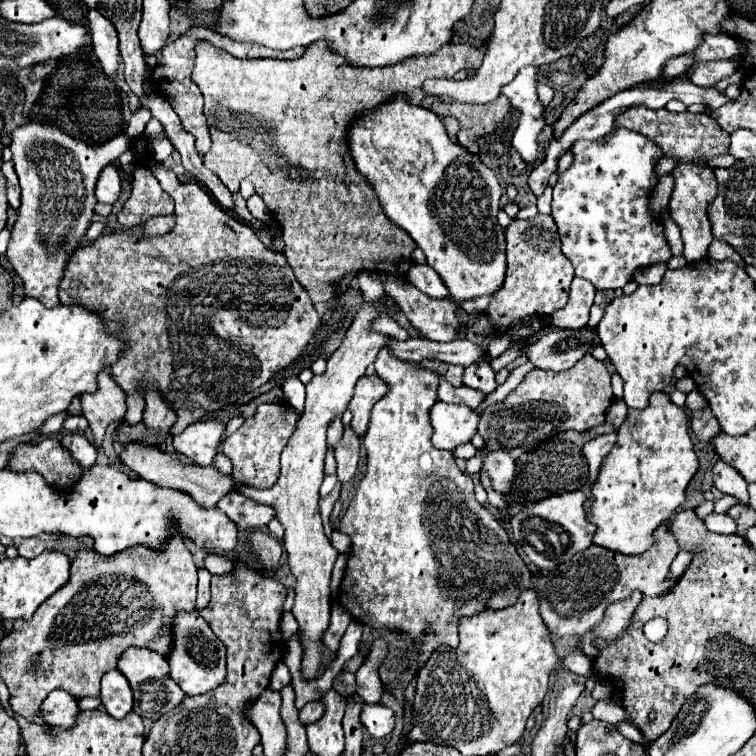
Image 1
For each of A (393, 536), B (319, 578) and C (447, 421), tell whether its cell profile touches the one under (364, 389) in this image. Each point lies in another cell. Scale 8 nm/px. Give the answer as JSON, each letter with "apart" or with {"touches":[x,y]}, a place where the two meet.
{"A":{"touches":[377,402]},"B":{"touches":[354,389]},"C":"apart"}

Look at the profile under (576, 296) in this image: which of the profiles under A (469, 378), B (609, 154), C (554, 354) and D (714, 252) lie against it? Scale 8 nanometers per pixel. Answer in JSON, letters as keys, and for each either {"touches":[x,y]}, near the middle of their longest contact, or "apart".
{"A":"apart","B":{"touches":[587,281]},"C":{"touches":[573,328]},"D":"apart"}

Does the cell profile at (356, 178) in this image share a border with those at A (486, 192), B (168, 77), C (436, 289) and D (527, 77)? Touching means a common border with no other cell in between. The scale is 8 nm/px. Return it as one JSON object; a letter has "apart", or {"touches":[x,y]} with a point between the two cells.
{"A":{"touches":[366,177]},"B":{"touches":[201,90]},"C":{"touches":[409,270]},"D":{"touches":[508,100]}}

